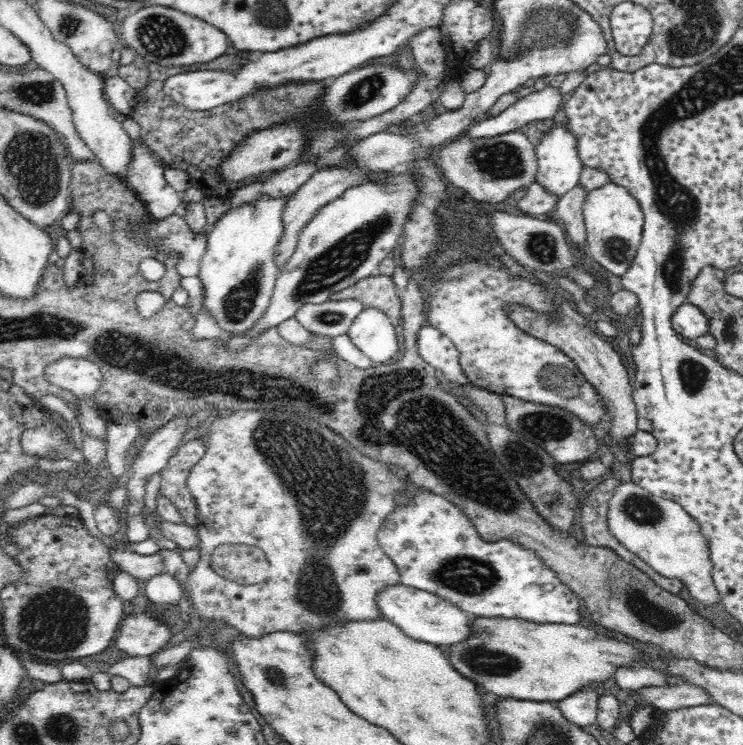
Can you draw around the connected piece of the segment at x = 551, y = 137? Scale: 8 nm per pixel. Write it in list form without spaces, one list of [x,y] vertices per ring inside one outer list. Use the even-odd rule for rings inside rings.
[[[566,124],[558,125],[553,127],[541,142],[534,147],[538,163],[534,182],[542,186],[546,193],[553,194],[557,200],[560,200],[564,196],[564,193],[570,192],[572,188],[578,185],[581,170],[583,169],[580,159],[576,156],[578,154],[576,137],[566,129]]]

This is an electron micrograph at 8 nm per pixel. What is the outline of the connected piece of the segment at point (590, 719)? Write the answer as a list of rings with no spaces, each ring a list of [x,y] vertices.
[[[594,685],[586,686],[572,692],[564,700],[557,702],[566,719],[576,726],[597,724],[598,700],[602,694],[594,690]]]

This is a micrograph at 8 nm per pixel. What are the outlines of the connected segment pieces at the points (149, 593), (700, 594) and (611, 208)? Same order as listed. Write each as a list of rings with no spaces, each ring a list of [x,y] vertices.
[[[166,572],[156,574],[143,583],[142,598],[168,610],[174,608],[182,598],[182,585]]]
[[[624,480],[612,490],[612,498],[608,500],[606,525],[624,548],[640,557],[652,570],[681,580],[689,594],[702,604],[720,604],[720,595],[712,581],[708,543],[700,533],[700,525],[694,522],[682,505],[656,496],[631,480]]]
[[[614,183],[596,188],[584,202],[583,222],[587,233],[586,255],[609,273],[616,276],[626,273],[640,246],[644,225],[643,212],[634,196]]]

